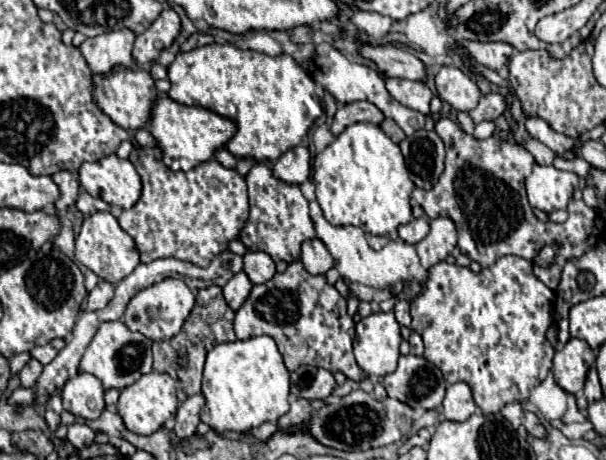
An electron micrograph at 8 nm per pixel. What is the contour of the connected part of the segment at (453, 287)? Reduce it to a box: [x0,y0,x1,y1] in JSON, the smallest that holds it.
[411,256,555,414]

